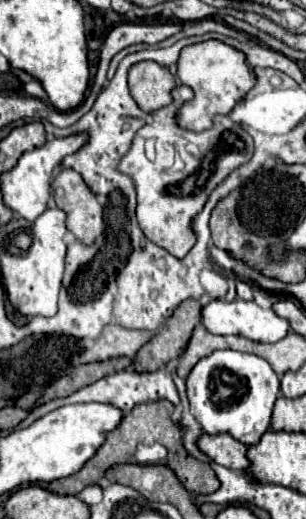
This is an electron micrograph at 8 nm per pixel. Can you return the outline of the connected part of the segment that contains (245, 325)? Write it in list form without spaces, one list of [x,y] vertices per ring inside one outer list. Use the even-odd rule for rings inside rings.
[[[234,299],[232,303],[210,301],[202,309],[202,323],[214,335],[238,335],[238,337],[246,337],[246,339],[258,341],[258,343],[280,341],[288,335],[288,329],[290,329],[288,321],[278,317],[274,313],[274,309],[264,309],[264,307],[256,305],[254,301],[242,301],[242,299]]]

